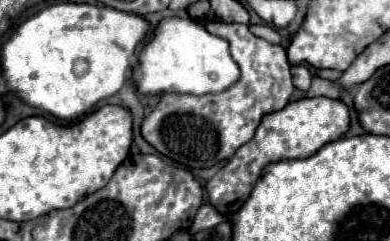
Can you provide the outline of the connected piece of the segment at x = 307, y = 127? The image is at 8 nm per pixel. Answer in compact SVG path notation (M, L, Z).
M302 98L288 102L282 110L264 114L260 126L256 128L254 138L242 144L236 150L236 154L228 160L228 164L222 170L218 170L212 180L208 180L206 192L210 204L222 216L236 214L242 208L242 204L248 200L266 164L284 158L308 158L324 144L338 140L348 130L348 124L350 124L350 114L346 104L342 100L332 100L332 98Z

